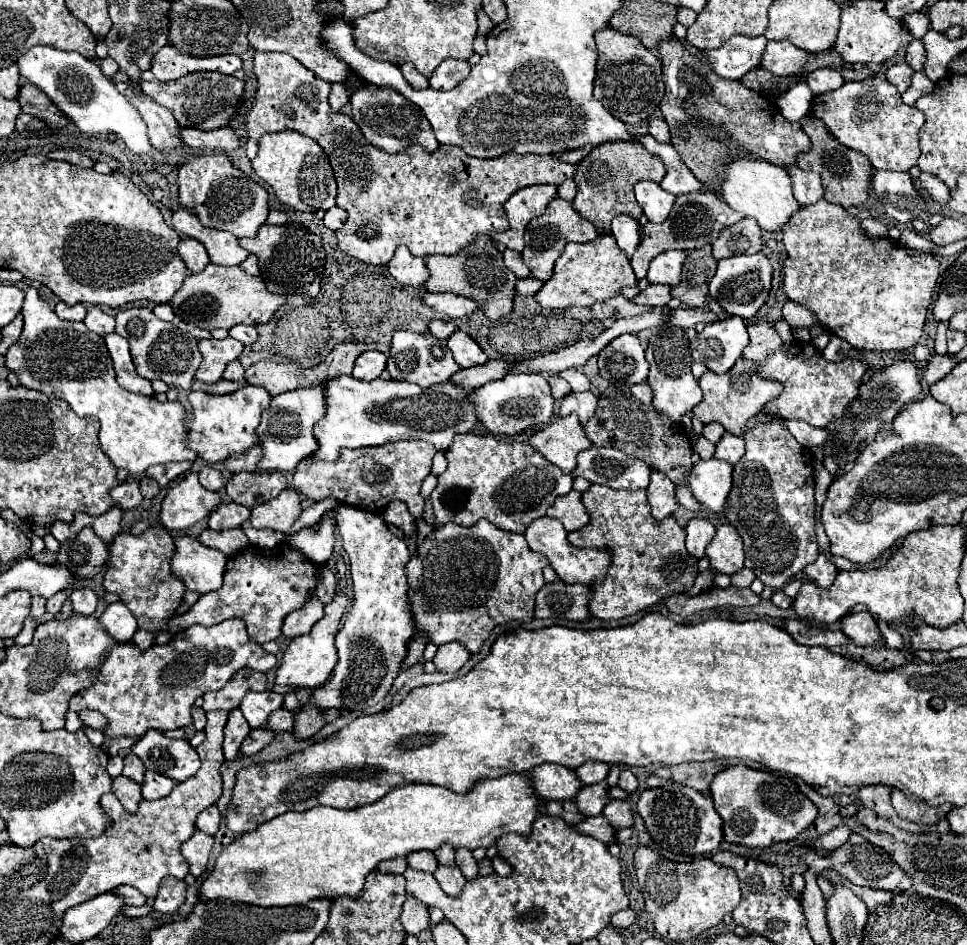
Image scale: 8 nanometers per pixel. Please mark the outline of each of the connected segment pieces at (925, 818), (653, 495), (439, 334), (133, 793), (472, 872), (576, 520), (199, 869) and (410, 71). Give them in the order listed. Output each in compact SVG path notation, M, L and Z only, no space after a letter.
M892 790L892 806L900 818L920 822L920 824L936 824L938 820L942 820L950 812L948 806L926 808L920 802L908 800L900 790Z
M656 470L650 474L650 484L648 484L646 492L648 492L648 502L652 506L652 516L656 520L662 520L662 518L674 514L674 510L678 508L674 490L676 490L676 486L672 482L668 482L666 474L656 472Z
M434 318L430 320L428 324L428 332L436 338L448 338L452 334L452 330L456 330L454 322L448 322L448 320L440 320L440 318Z
M118 776L112 780L112 792L116 794L116 798L120 800L120 804L126 810L130 810L130 812L138 810L138 802L142 800L138 782L130 782L130 778L126 778L126 776Z
M466 848L456 850L456 866L462 870L464 878L468 878L468 880L478 876L478 862L472 858L472 852Z
M570 490L566 496L556 498L554 506L548 508L546 514L550 518L558 518L568 532L578 530L580 526L588 524L588 512L586 512L584 504L580 502L580 496L582 496L580 492Z
M198 830L198 832L194 832L194 836L190 840L186 840L180 846L180 852L184 854L184 858L190 864L192 876L200 876L206 872L206 864L208 864L212 844L214 844L214 838Z
M404 62L404 64L400 64L400 72L402 72L402 76L408 80L408 84L412 86L412 88L416 88L416 90L422 90L422 88L428 88L428 78L426 76L422 76L410 62Z

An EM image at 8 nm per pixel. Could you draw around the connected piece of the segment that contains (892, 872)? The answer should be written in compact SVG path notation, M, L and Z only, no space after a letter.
M852 834L848 838L848 842L844 846L840 846L838 850L834 850L830 856L820 856L810 846L795 847L790 853L800 856L808 864L808 870L804 874L804 880L806 880L804 892L810 892L810 894L818 894L816 874L826 870L826 868L834 868L846 880L850 880L852 884L858 884L858 886L868 886L868 888L878 888L878 890L892 890L892 892L906 892L912 886L912 880L908 878L908 874L904 874L904 870L900 870L900 866L896 866L896 862L892 862L892 858L886 852L882 848L872 846L870 842L866 842L860 834Z

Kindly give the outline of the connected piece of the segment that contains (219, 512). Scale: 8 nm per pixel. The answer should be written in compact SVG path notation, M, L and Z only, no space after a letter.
M230 502L230 504L220 504L208 520L208 526L216 532L220 530L228 530L228 528L238 528L242 526L246 520L250 518L250 508Z

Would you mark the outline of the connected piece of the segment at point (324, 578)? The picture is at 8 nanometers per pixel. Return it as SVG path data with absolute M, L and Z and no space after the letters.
M324 562L324 564L318 564L318 576L320 576L320 582L318 582L318 586L316 586L316 594L318 594L318 598L324 602L324 604L328 604L328 602L332 602L332 596L334 596L334 592L336 592L336 584L338 584L338 580L336 580L336 576L334 576L334 570Z

